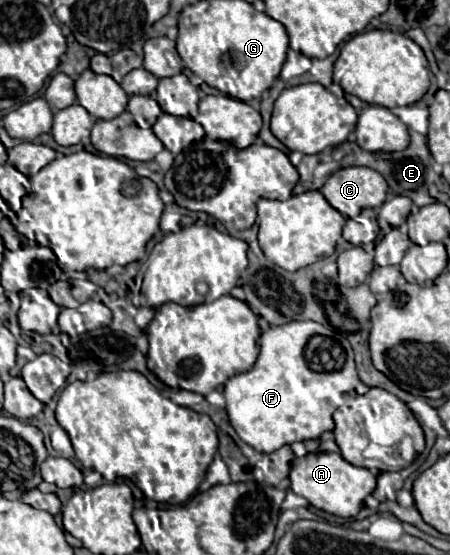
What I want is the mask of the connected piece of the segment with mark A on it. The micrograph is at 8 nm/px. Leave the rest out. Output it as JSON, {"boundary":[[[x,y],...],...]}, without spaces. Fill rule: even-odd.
{"boundary":[[[314,452],[306,454],[304,458],[294,458],[288,478],[290,478],[290,488],[298,496],[306,498],[318,510],[336,514],[340,518],[356,516],[364,504],[364,498],[376,488],[376,476],[372,476],[368,468],[352,466],[342,458],[342,454],[334,452]]]}

